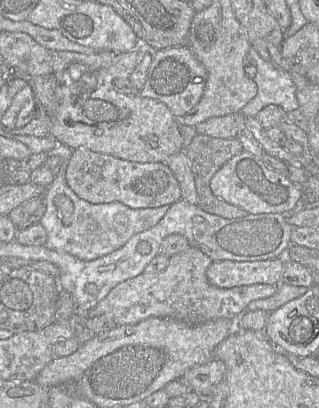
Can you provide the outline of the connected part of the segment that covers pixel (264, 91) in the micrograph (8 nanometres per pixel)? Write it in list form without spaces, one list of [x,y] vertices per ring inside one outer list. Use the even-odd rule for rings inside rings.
[[[252,45],[247,57],[256,63],[257,72],[253,80],[257,85],[257,94],[240,113],[245,118],[256,117],[260,110],[271,104],[280,106],[286,113],[299,109],[290,71],[265,61]]]

